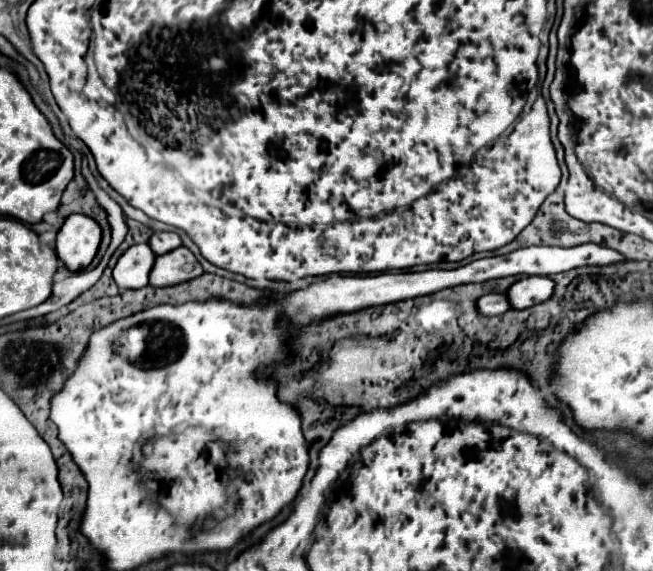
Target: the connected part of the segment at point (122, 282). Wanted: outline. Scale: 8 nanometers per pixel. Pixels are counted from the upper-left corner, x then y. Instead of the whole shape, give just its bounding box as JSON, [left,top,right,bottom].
[113,243,155,291]

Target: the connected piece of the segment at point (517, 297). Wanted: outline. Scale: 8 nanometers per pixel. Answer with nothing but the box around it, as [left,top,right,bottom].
[507,277,555,309]

